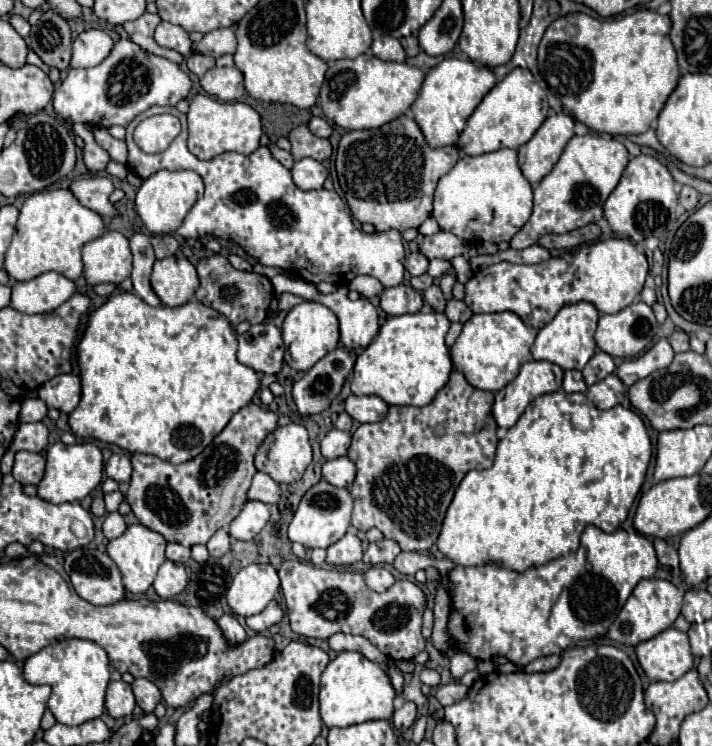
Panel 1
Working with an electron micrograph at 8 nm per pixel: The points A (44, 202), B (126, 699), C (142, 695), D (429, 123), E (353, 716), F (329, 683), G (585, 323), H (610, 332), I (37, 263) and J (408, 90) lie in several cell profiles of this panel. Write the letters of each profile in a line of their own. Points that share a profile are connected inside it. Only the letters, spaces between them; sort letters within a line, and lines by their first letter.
A I
B
C
D
E F
G
H
J

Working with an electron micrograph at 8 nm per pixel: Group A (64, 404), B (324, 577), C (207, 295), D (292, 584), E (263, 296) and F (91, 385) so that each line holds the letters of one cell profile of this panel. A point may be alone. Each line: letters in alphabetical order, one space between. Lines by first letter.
A
B D
C E
F

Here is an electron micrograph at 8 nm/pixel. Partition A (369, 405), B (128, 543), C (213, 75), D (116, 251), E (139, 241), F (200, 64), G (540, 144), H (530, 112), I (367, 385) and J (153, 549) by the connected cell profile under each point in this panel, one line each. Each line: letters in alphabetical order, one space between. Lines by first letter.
A
B J
C
D
E
F
G
H
I

